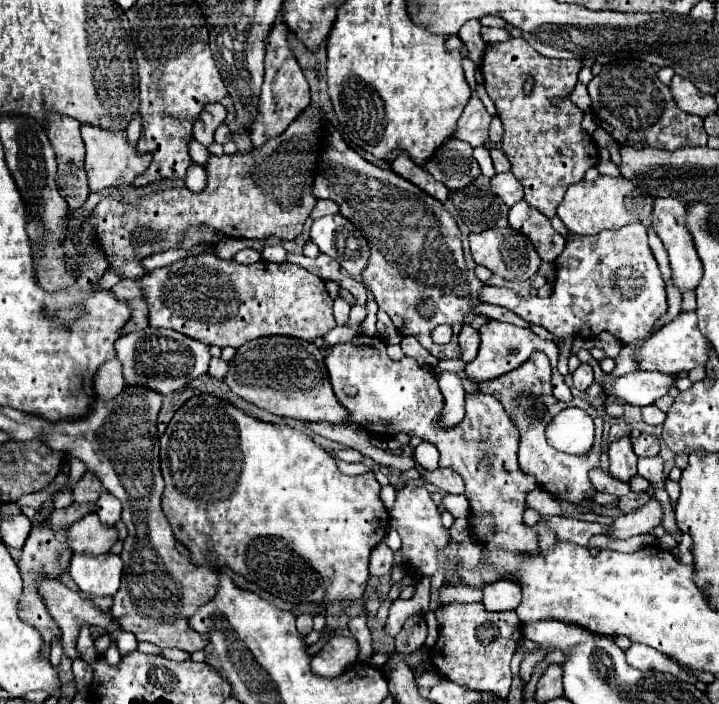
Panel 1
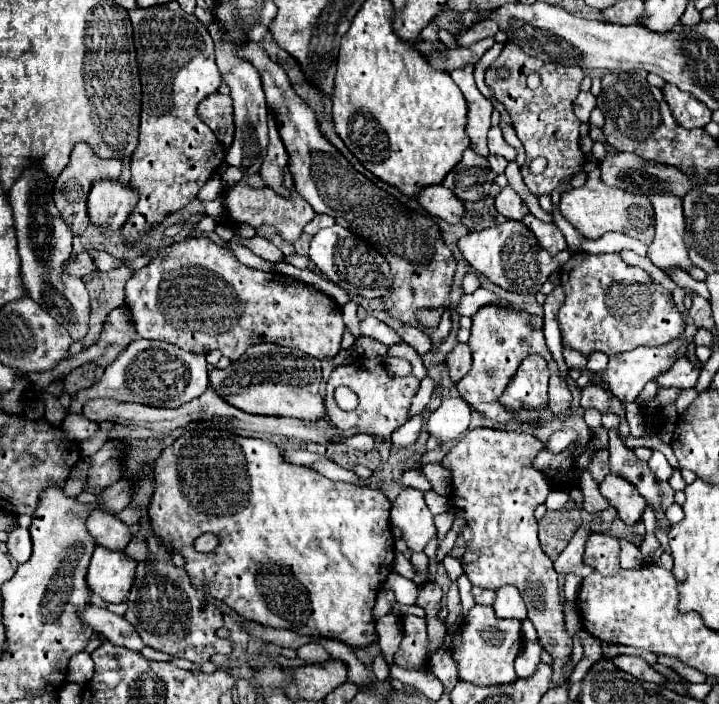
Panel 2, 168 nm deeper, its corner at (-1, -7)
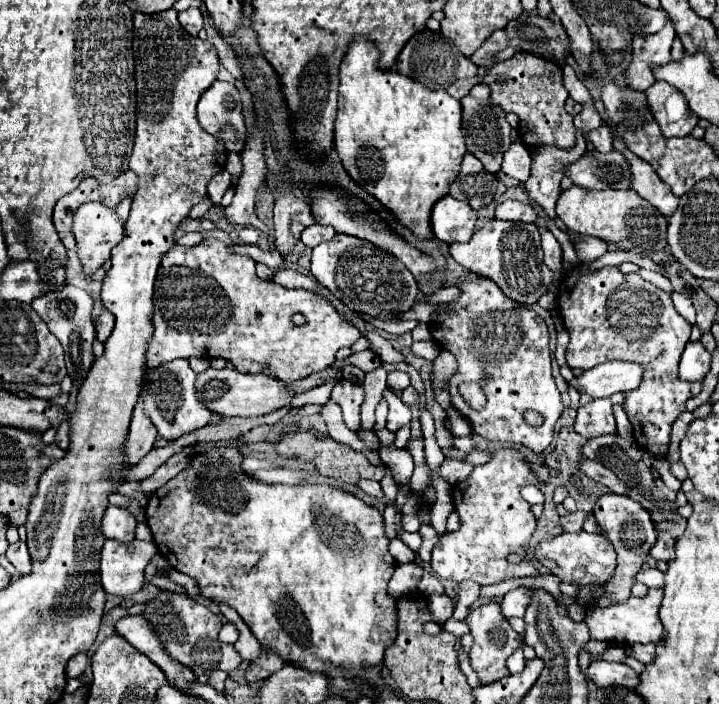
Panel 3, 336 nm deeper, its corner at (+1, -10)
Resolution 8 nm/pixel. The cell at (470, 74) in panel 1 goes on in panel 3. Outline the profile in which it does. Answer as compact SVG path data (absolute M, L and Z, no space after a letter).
M519 141L511 143L511 147L505 151L501 171L515 177L517 181L527 181L529 179L531 153L527 151L527 147L523 143L519 143Z

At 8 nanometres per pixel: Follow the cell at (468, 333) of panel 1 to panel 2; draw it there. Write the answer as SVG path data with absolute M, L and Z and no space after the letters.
M457 344L449 356L447 356L447 366L449 366L449 376L457 384L469 370L471 370L471 352L467 344Z

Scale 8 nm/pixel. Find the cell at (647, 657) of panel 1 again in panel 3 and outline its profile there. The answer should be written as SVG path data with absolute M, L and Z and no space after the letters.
M597 659L589 665L587 677L597 683L597 687L609 687L609 685L623 685L623 687L637 687L639 685L639 673L635 673L625 663L609 663L603 659Z

